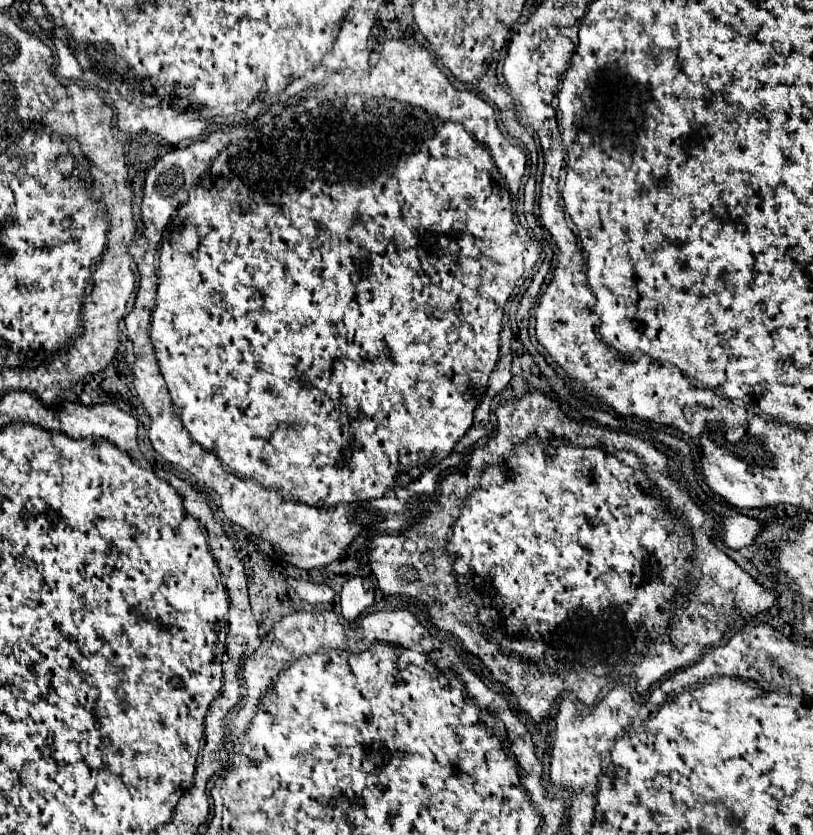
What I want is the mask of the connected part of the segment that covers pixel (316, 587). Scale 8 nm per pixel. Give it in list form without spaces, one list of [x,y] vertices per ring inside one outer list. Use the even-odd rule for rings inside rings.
[[[293,579],[291,587],[297,591],[301,601],[311,603],[311,605],[329,603],[335,597],[335,591],[331,587],[327,587],[327,585],[323,585],[323,583],[311,583],[311,581],[297,581],[297,579]]]

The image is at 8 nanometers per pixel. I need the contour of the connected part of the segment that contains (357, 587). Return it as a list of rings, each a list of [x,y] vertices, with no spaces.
[[[351,577],[341,591],[341,609],[343,617],[353,623],[369,605],[373,605],[375,587],[371,579],[365,577]]]

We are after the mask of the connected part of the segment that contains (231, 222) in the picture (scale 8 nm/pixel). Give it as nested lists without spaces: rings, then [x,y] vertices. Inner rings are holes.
[[[376,16],[375,23],[371,28],[371,33],[367,41],[367,49],[370,52],[369,68],[363,73],[360,72],[360,79],[359,72],[352,73],[356,75],[354,77],[352,76],[352,82],[349,81],[349,83],[347,83],[345,73],[329,71],[327,75],[323,75],[323,79],[319,79],[317,83],[311,83],[311,81],[307,81],[307,75],[303,75],[303,77],[291,81],[281,93],[261,93],[261,95],[259,95],[259,105],[247,107],[245,111],[235,111],[232,115],[225,116],[225,119],[221,116],[221,121],[225,121],[227,125],[217,123],[217,121],[211,121],[207,129],[205,129],[205,133],[203,133],[198,140],[185,139],[181,140],[176,145],[170,144],[172,150],[177,149],[177,151],[170,150],[171,153],[167,152],[165,157],[160,157],[161,159],[159,158],[157,165],[147,173],[145,189],[143,189],[143,201],[141,201],[143,233],[141,233],[139,239],[135,239],[135,241],[129,245],[129,253],[133,255],[133,259],[135,259],[137,265],[139,265],[141,279],[139,279],[139,289],[137,289],[137,301],[135,301],[133,311],[125,317],[125,327],[127,327],[127,333],[129,333],[129,337],[131,337],[131,341],[133,341],[133,349],[135,349],[133,385],[135,385],[135,391],[137,391],[137,395],[139,395],[139,399],[141,399],[145,411],[147,411],[149,417],[151,417],[149,439],[151,439],[155,451],[157,451],[161,457],[165,457],[169,463],[175,463],[175,465],[183,467],[185,471],[189,471],[191,475],[195,475],[199,481],[203,481],[205,485],[213,487],[213,489],[219,493],[219,497],[221,497],[221,509],[223,509],[223,513],[225,513],[225,517],[227,517],[229,521],[233,521],[235,525],[245,527],[249,533],[253,533],[253,535],[257,535],[257,537],[269,541],[269,543],[273,545],[275,553],[279,553],[279,555],[281,555],[283,559],[287,559],[291,565],[301,567],[301,569],[313,569],[313,567],[321,567],[321,565],[333,563],[333,561],[339,559],[339,555],[347,549],[347,545],[349,545],[355,537],[359,537],[359,535],[369,537],[369,535],[373,535],[373,533],[383,533],[383,531],[401,531],[401,529],[405,527],[405,519],[407,519],[407,517],[405,517],[405,509],[407,509],[407,505],[409,505],[409,499],[411,499],[411,497],[419,497],[419,495],[423,495],[423,497],[431,495],[431,493],[435,491],[435,485],[437,485],[437,475],[439,475],[445,467],[459,465],[459,463],[461,463],[461,453],[463,453],[465,449],[473,447],[473,445],[477,443],[477,439],[481,439],[481,437],[485,437],[485,435],[489,435],[489,433],[493,431],[493,425],[491,425],[491,421],[489,421],[489,415],[491,415],[491,401],[493,401],[493,397],[495,397],[499,391],[503,391],[503,389],[509,385],[509,381],[511,381],[511,339],[513,339],[513,333],[511,333],[511,327],[509,327],[509,325],[505,325],[505,327],[501,329],[503,307],[505,307],[509,295],[513,293],[515,283],[517,283],[519,277],[523,275],[523,257],[526,268],[532,270],[541,254],[539,247],[526,241],[525,236],[520,237],[515,233],[515,215],[512,212],[512,206],[515,200],[517,200],[515,195],[517,196],[519,193],[527,159],[525,159],[523,149],[521,149],[519,145],[515,145],[515,143],[499,129],[493,107],[491,107],[489,103],[485,103],[483,99],[479,99],[477,95],[473,95],[469,89],[456,89],[453,83],[443,74],[443,71],[435,65],[435,57],[433,57],[427,49],[411,49],[411,47],[407,47],[407,45],[401,43],[401,41],[383,40],[384,30],[382,27],[380,29],[380,35],[376,35],[375,37],[373,35],[374,32],[378,32],[378,28],[374,29],[374,27],[376,27],[375,24]],[[351,83],[369,84],[369,95],[373,95],[373,97],[353,95]],[[241,127],[247,127],[247,153],[241,153],[241,159],[235,159],[235,161],[231,161],[233,153],[229,153],[229,155],[227,155],[227,167],[225,167],[225,165],[211,167],[211,161],[213,161],[219,153],[222,153],[223,149],[225,149],[231,141],[241,141]],[[177,209],[179,209],[179,221],[173,223],[173,225],[169,227],[169,223],[171,223],[171,219],[175,217]],[[157,245],[159,245],[159,253],[161,253],[161,257],[159,257],[159,287],[157,287]],[[459,439],[461,439],[461,443],[459,443],[461,451],[453,453],[453,455],[447,459],[449,465],[447,465],[447,461],[439,463],[441,459],[445,459],[445,457],[453,451],[453,447],[455,447],[455,443],[457,443]],[[421,473],[423,473],[423,485],[415,485],[415,483],[413,483],[413,485],[407,485],[407,483],[415,481]],[[391,485],[407,485],[407,495],[401,495],[401,493],[397,493],[395,489],[389,489],[389,491],[387,491],[387,487],[391,487]]]

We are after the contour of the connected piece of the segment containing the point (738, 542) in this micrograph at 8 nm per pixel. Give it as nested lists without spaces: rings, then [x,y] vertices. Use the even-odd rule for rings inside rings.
[[[723,515],[729,521],[723,521],[723,541],[729,549],[743,549],[755,541],[761,533],[761,523],[745,515]]]

